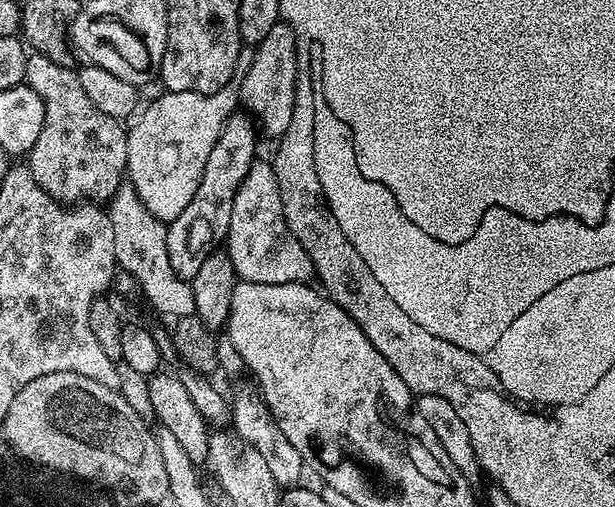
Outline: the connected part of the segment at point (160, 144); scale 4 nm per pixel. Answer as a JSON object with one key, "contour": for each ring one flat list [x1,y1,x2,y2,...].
{"contour":[[241,46,238,59,235,61,233,77,214,94,200,94,193,91,163,92,164,95,154,100,137,116,136,122,127,130,127,178,134,187,146,210,156,219,165,223,172,222,186,209,191,197,197,191,201,175,205,171,206,160,210,150,221,135,225,121,238,108,240,100,241,81,251,68,254,49,251,46]]}

